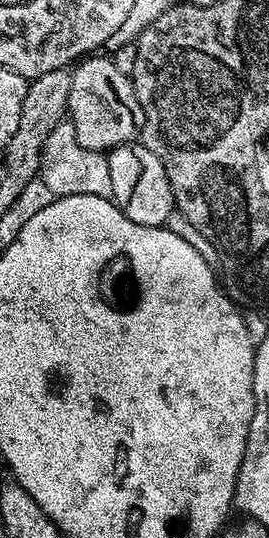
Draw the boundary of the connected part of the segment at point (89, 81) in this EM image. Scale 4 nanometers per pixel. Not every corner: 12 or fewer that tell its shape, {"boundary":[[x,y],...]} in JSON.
{"boundary":[[87,56],[70,76],[68,120],[84,148],[139,137],[131,75]]}

